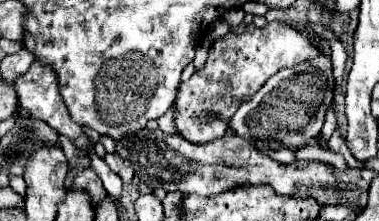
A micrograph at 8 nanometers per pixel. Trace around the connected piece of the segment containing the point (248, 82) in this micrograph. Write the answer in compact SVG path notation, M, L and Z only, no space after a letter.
M271 21L265 27L249 25L245 33L237 35L229 31L209 47L209 57L201 69L193 73L189 81L181 81L175 101L175 125L181 137L189 143L209 143L223 137L227 123L243 101L249 101L265 81L283 67L293 67L317 55L315 45L289 23Z

